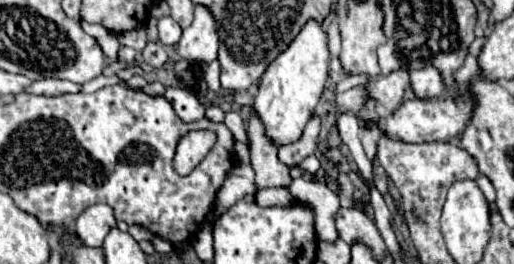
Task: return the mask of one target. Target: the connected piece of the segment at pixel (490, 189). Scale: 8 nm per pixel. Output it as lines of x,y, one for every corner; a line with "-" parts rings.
480,174
476,178
476,183
479,186
479,188
483,191
490,210
492,212
497,211
497,205
495,202
496,201
496,191
491,181
485,175

